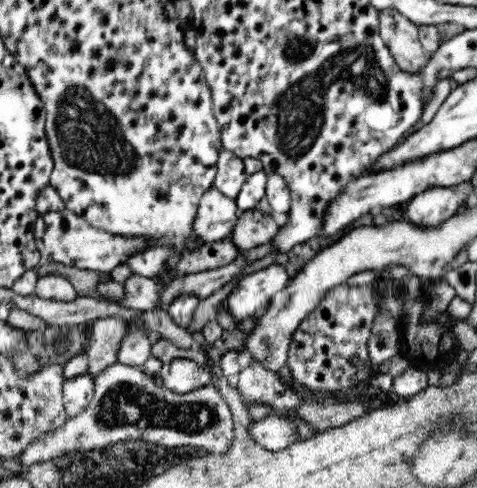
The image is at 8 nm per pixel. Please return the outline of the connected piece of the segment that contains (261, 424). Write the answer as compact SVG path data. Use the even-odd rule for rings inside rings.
M268 416L255 421L251 419L247 428L247 437L264 450L285 449L299 440L294 427L294 424L280 417Z

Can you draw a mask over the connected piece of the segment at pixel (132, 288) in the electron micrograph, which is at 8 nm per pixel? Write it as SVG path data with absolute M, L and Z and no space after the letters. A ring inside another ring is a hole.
M132 273L126 278L126 291L117 302L123 310L148 311L155 307L158 293L162 290L156 286L154 279L148 279Z

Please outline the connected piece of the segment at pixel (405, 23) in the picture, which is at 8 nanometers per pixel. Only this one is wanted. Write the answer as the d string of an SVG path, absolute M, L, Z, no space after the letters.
M394 7L378 13L380 36L398 68L410 76L420 74L428 66L429 56L418 41L416 24Z

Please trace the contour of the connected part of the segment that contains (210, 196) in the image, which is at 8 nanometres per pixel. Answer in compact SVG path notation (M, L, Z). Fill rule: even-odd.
M216 187L209 188L199 200L195 234L208 244L231 237L240 210L235 200L227 198Z

